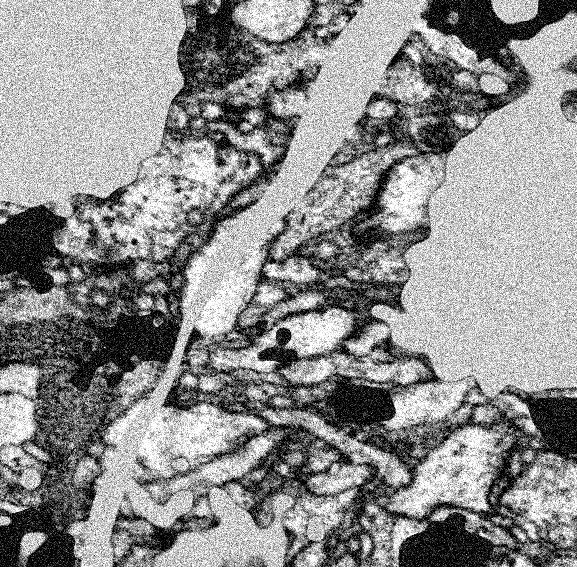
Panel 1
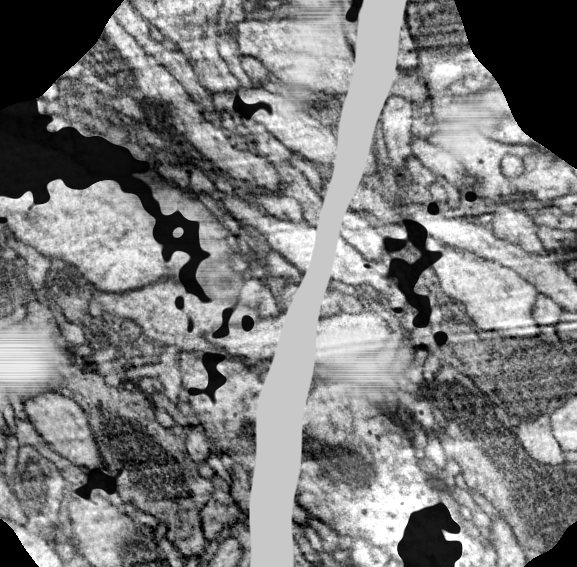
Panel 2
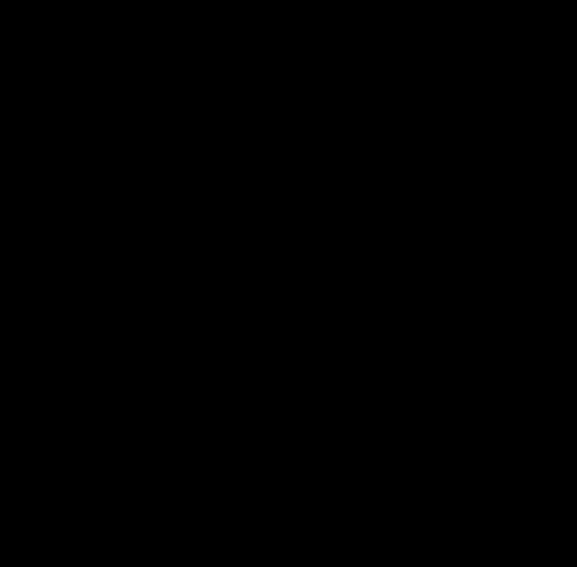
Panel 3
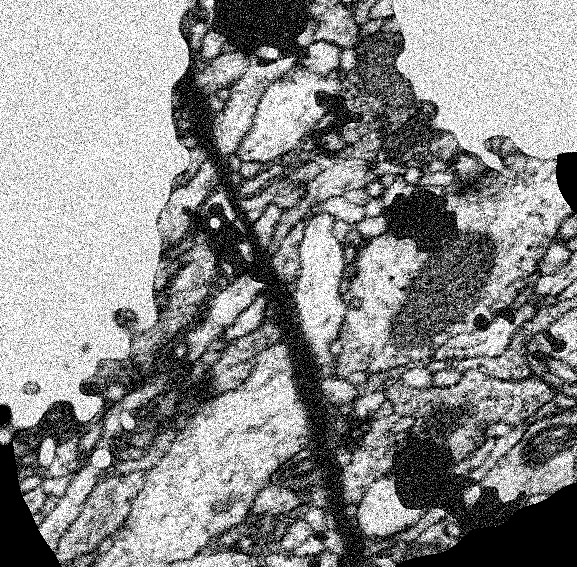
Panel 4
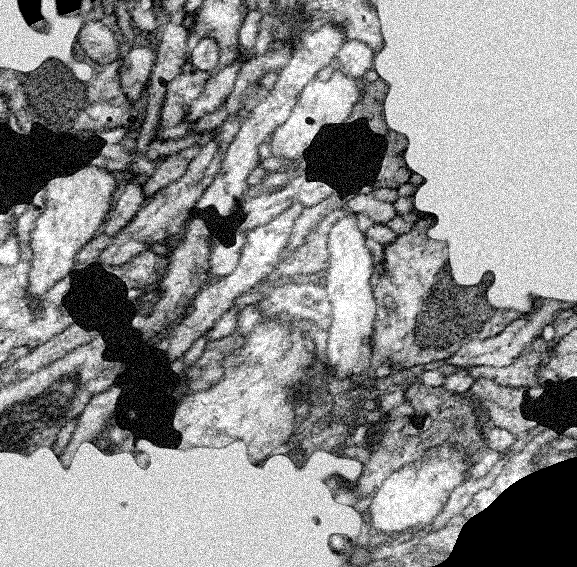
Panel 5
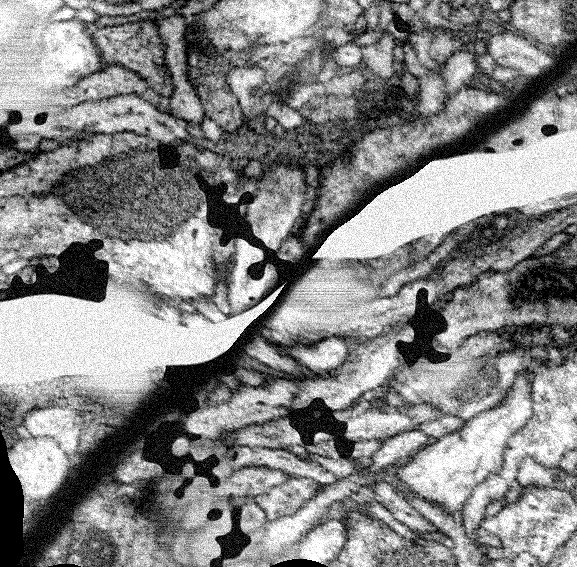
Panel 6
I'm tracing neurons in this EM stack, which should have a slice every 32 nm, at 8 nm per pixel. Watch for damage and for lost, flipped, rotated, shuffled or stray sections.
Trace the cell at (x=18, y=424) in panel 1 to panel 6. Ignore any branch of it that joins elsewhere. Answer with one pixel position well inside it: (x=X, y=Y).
(x=38, y=468)

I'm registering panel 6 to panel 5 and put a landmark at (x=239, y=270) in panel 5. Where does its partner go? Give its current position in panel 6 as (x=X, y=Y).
(x=325, y=334)

